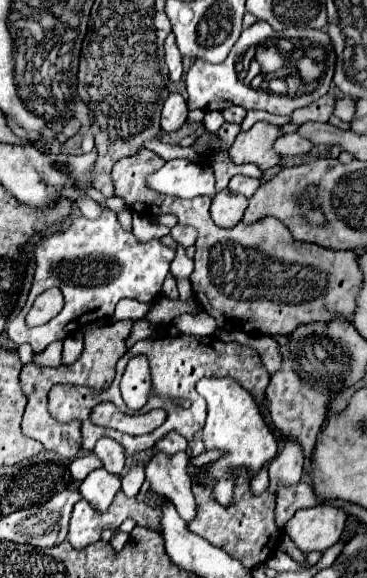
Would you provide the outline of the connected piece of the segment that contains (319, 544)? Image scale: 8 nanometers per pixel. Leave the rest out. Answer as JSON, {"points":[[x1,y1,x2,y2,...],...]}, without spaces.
{"points":[[321,504,297,510,285,530,301,552,325,552,339,540,345,528,345,518,347,514,343,510]]}

